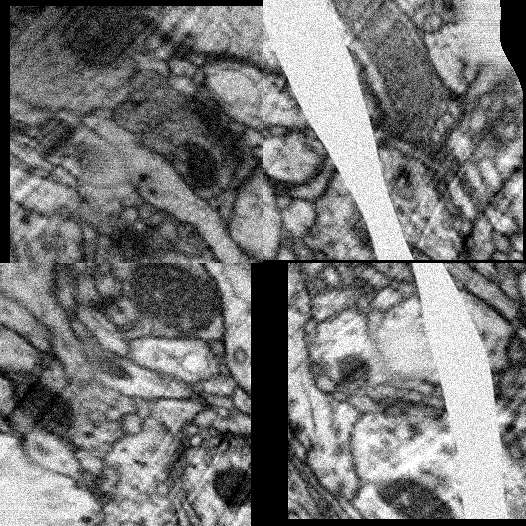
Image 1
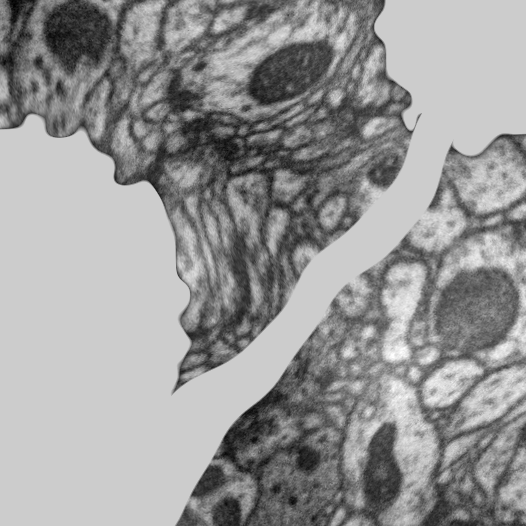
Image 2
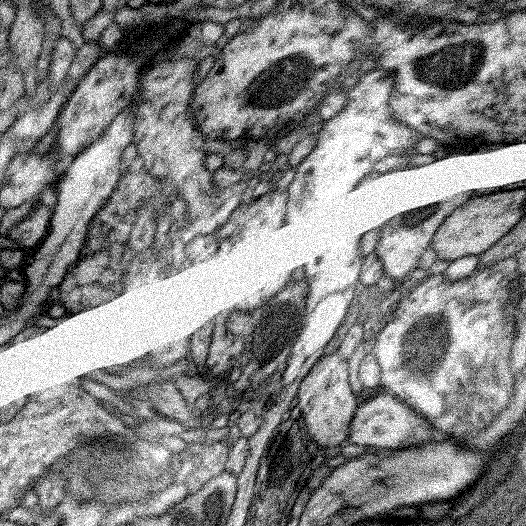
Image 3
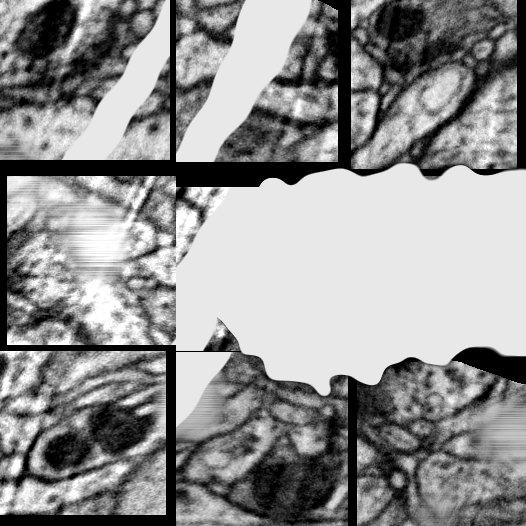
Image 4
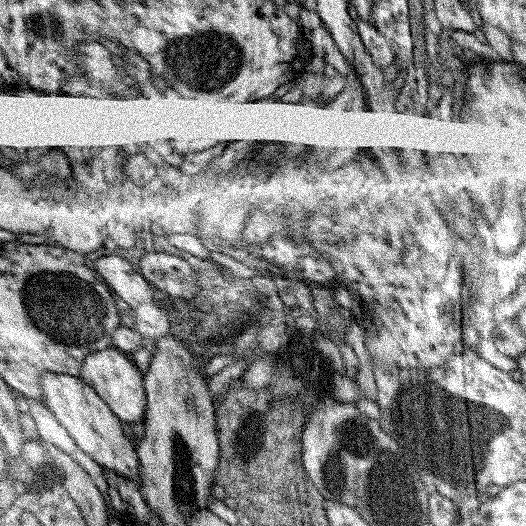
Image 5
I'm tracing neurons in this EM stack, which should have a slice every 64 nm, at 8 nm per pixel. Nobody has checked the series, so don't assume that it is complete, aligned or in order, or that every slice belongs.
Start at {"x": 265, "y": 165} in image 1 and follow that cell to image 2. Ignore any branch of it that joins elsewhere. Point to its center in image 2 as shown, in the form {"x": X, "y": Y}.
{"x": 445, "y": 386}

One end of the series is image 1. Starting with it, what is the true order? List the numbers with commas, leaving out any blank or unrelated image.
1, 4, 3, 5, 2

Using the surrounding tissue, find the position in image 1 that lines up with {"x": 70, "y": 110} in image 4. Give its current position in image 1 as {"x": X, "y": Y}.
{"x": 300, "y": 421}

